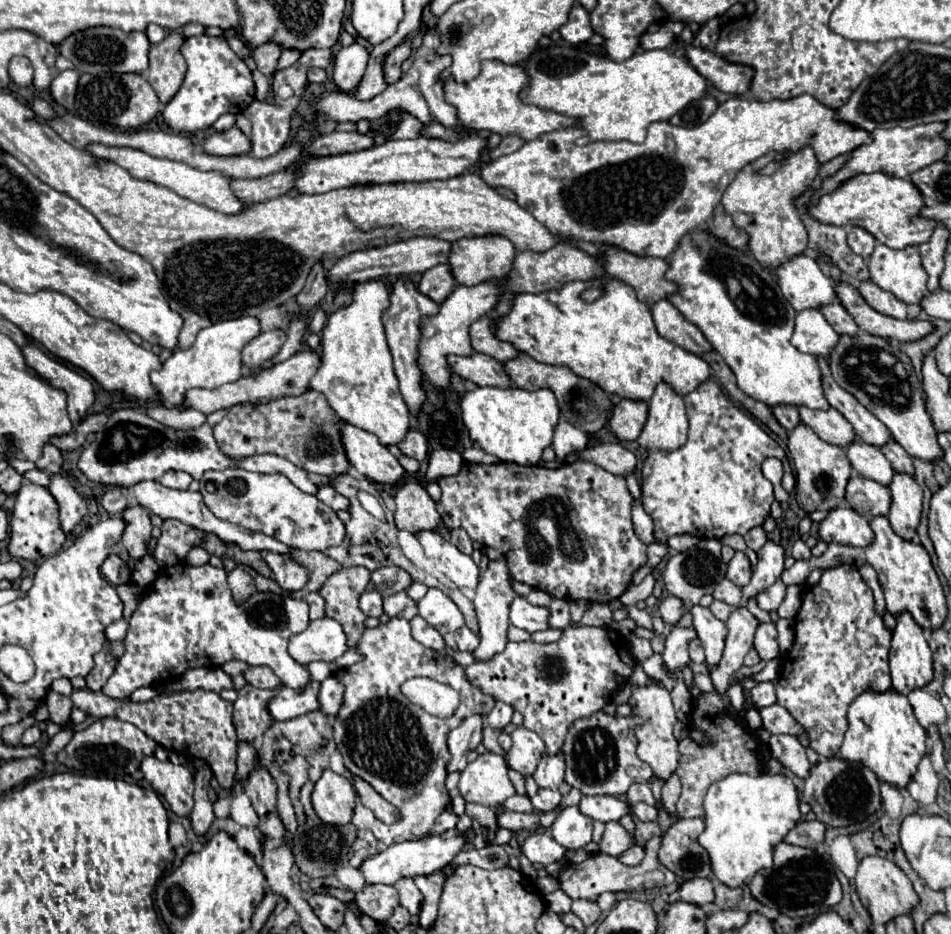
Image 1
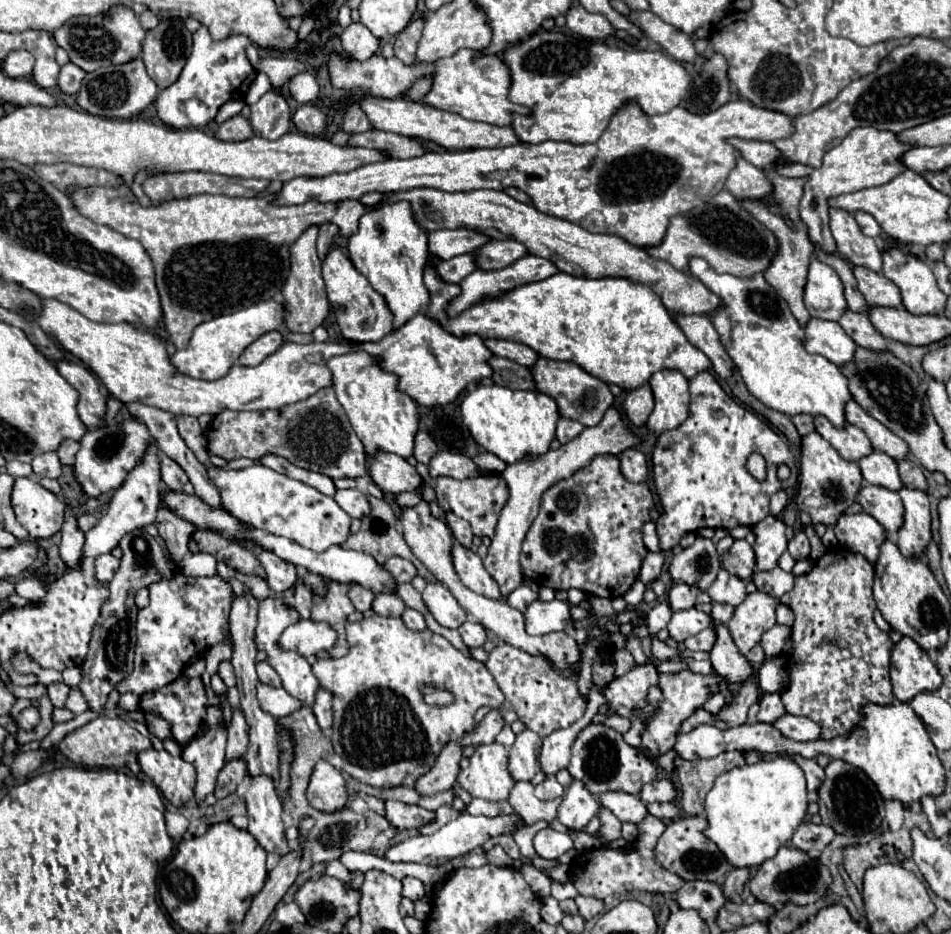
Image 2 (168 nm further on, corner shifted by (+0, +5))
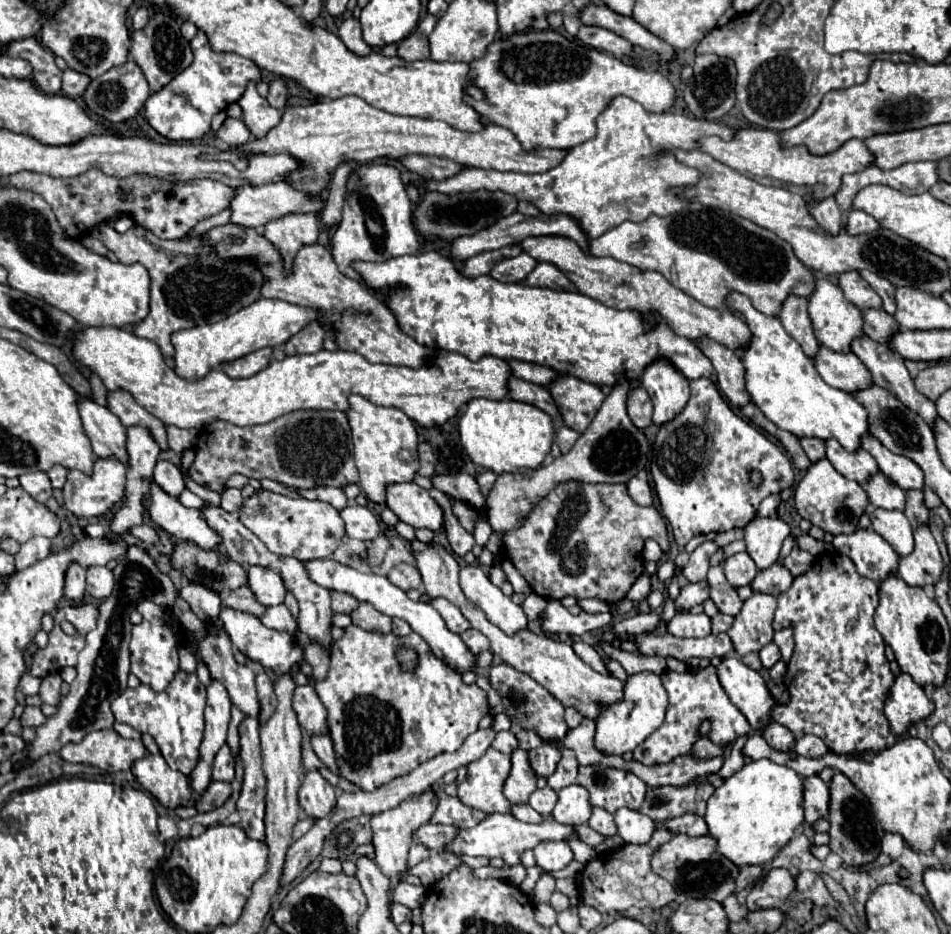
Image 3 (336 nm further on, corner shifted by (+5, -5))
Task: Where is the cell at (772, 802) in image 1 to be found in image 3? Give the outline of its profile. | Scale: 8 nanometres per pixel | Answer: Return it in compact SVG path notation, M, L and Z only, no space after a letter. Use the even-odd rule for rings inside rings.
M768 759L750 761L746 763L738 773L728 777L722 787L714 791L714 795L708 799L708 809L704 815L704 821L708 825L710 835L716 839L716 849L724 857L728 857L736 867L744 865L768 865L778 851L790 841L794 831L802 825L804 813L802 813L802 779L788 767L776 765Z

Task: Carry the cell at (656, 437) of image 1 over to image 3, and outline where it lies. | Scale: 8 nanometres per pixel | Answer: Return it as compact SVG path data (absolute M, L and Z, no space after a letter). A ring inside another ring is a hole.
M662 359L644 369L640 383L652 399L652 421L658 427L672 421L690 399L690 381L680 371L676 371L668 361Z

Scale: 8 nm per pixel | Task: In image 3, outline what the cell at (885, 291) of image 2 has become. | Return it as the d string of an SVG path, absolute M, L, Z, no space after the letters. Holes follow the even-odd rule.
M848 271L840 275L840 289L844 291L844 297L854 303L858 309L880 309L882 299L870 289L870 285L856 273Z

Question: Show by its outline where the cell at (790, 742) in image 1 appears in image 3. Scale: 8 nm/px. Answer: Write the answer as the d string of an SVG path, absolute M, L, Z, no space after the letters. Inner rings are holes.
M806 777L804 779L804 819L808 825L812 825L816 819L828 813L828 785L818 777Z

